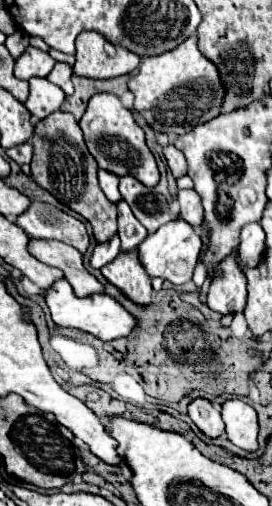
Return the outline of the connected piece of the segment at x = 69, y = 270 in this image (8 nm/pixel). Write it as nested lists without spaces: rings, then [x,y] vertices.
[[[30,239],[28,251],[38,261],[52,265],[52,267],[58,267],[64,273],[66,281],[72,285],[74,295],[88,297],[88,295],[104,291],[104,285],[86,271],[84,263],[82,263],[82,255],[78,249],[74,249],[66,243],[58,243],[58,241]]]

